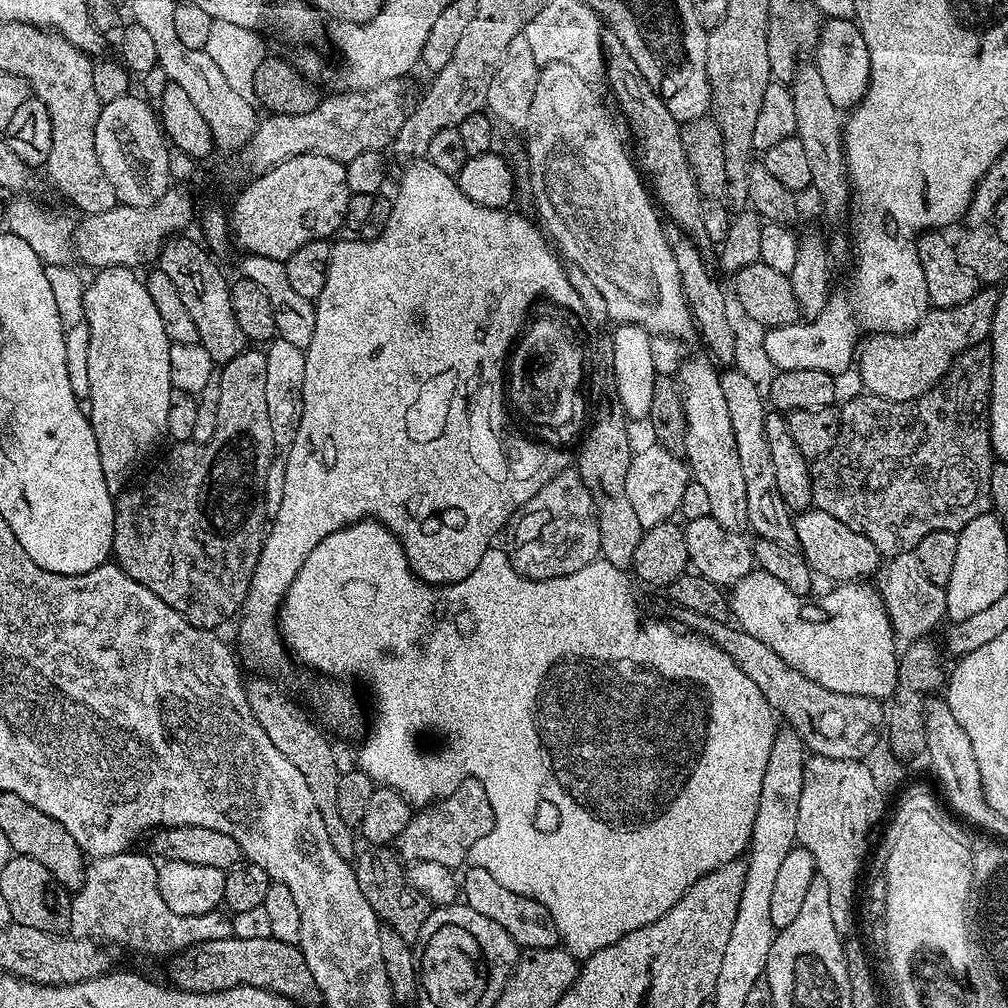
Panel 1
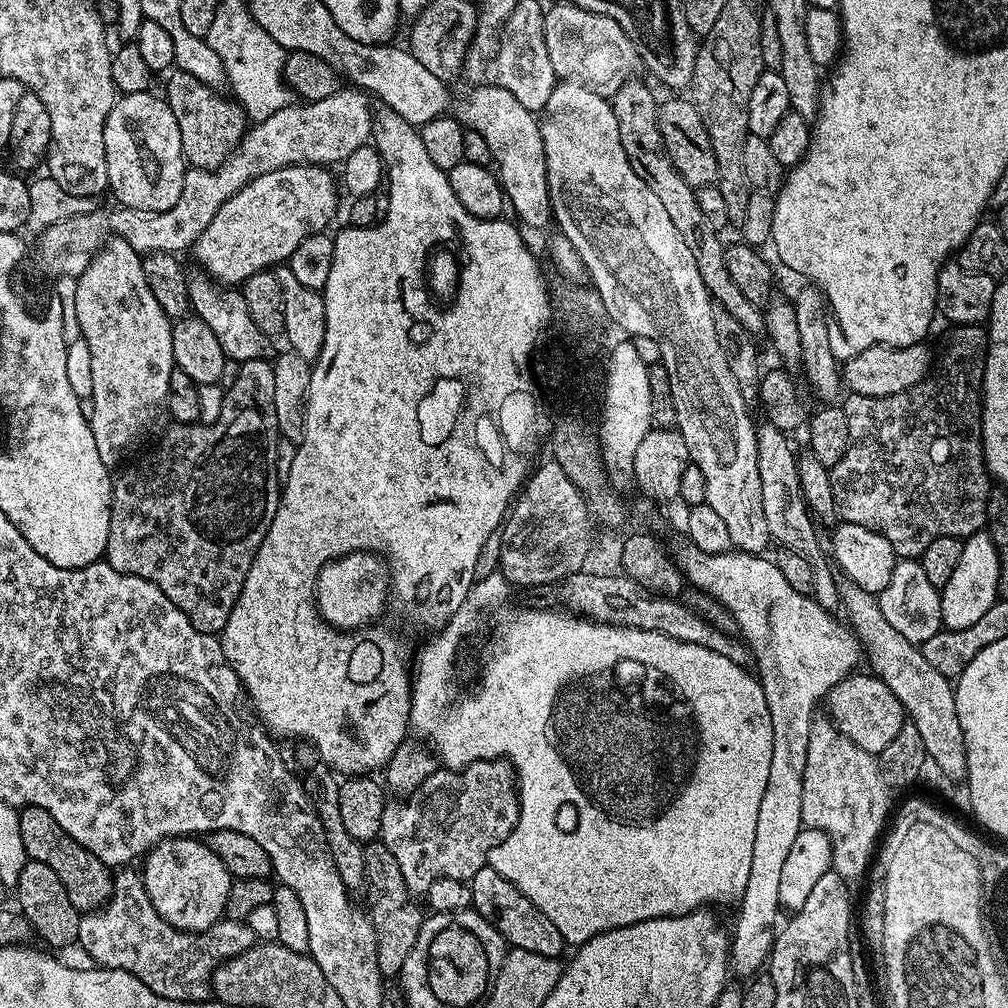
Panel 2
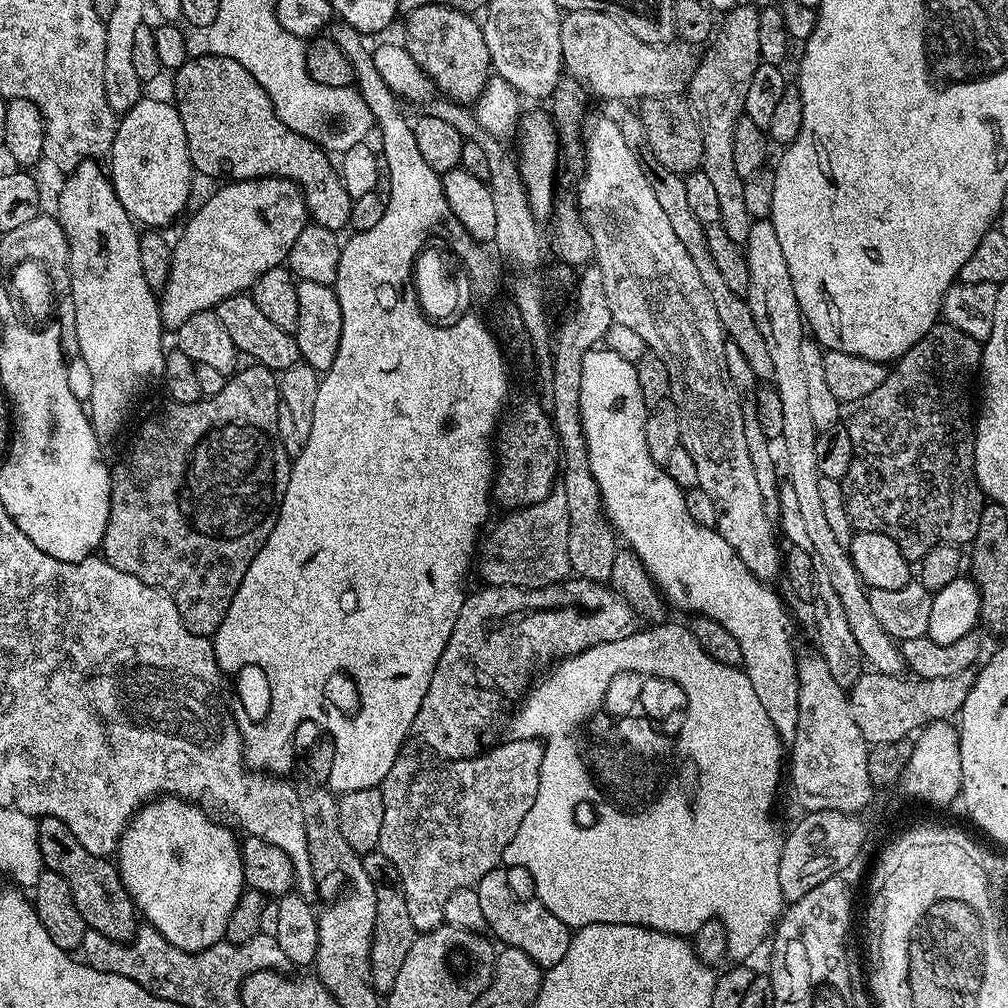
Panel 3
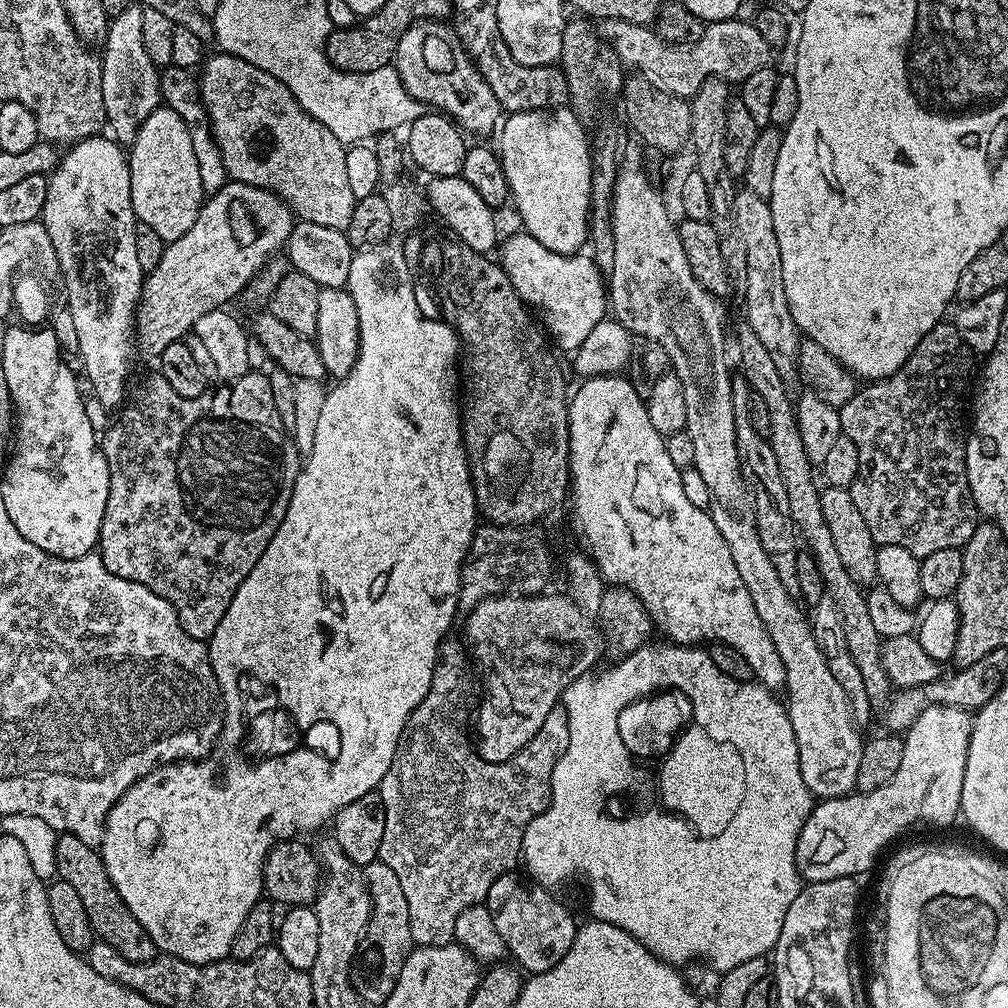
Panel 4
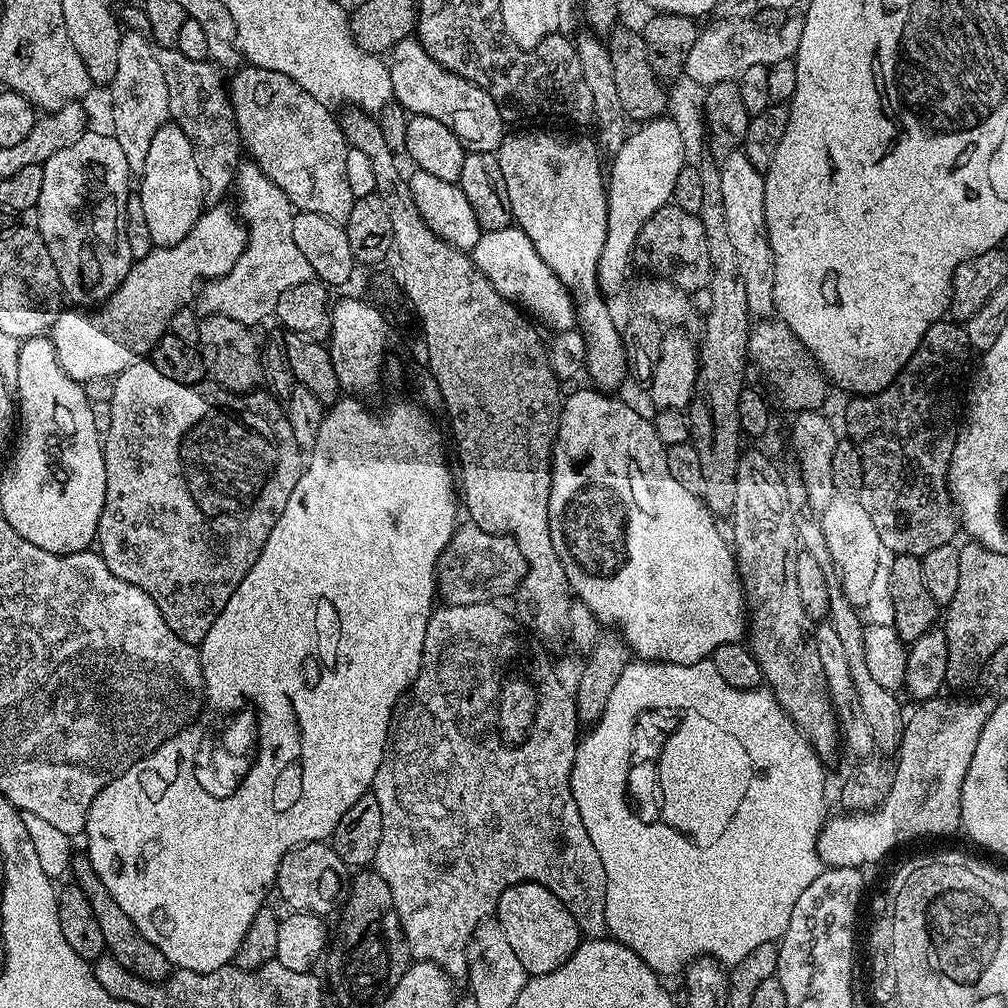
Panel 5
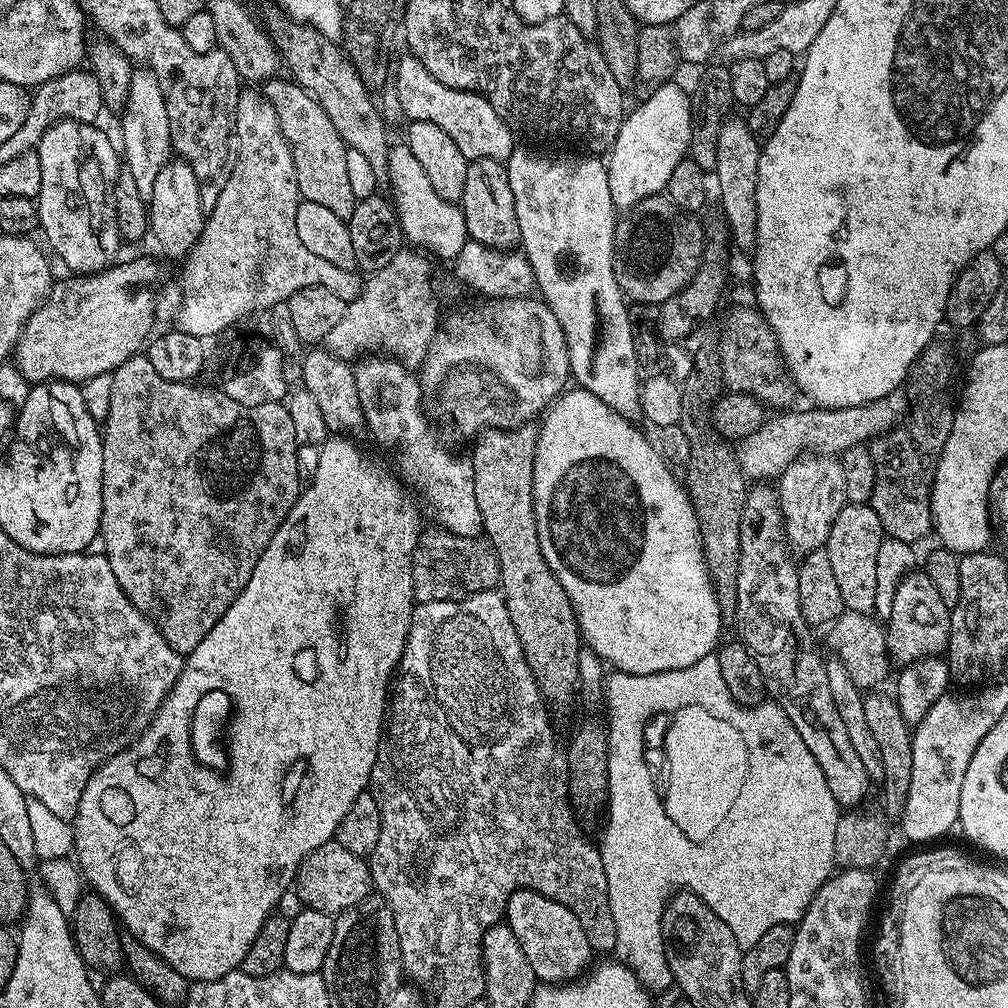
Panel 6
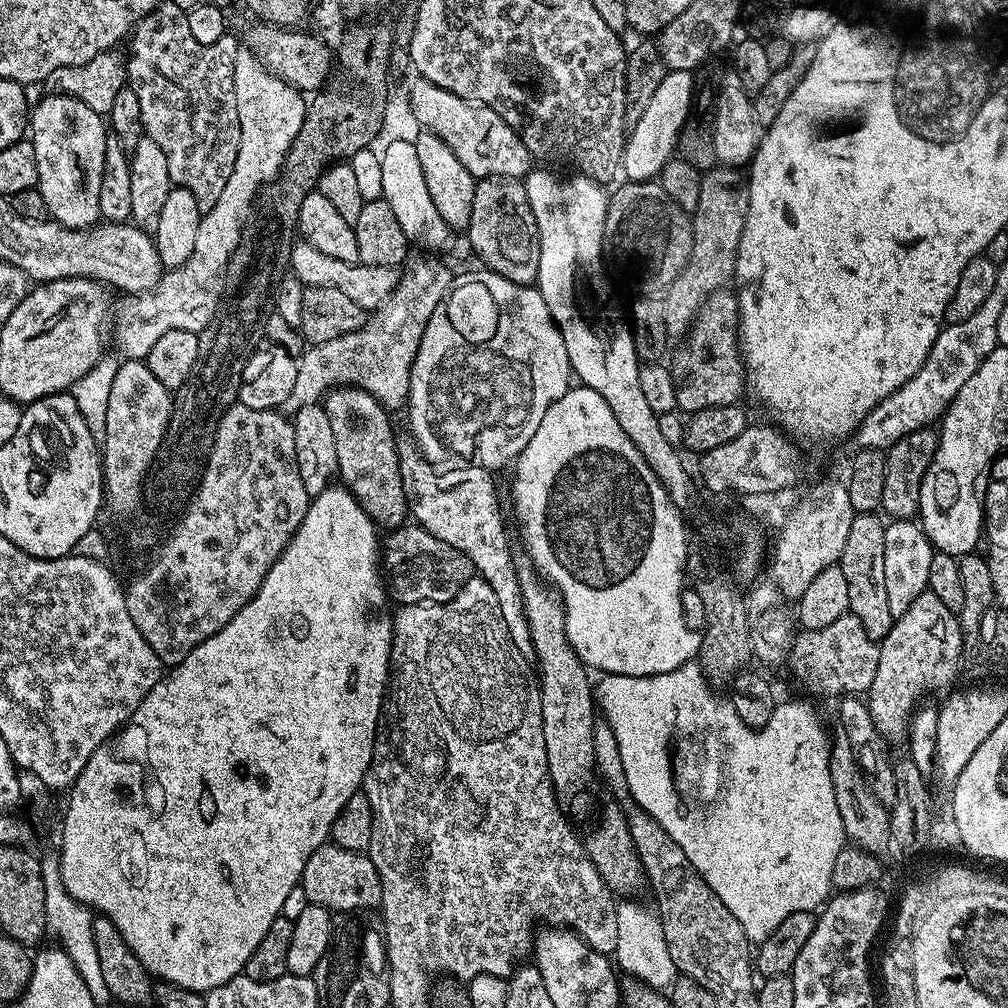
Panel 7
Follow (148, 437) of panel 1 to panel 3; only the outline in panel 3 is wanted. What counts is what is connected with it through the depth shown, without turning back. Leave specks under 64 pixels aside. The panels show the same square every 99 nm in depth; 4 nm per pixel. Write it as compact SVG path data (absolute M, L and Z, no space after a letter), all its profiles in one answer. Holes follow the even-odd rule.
M95 159L83 160L73 172L67 173L60 201L54 209L64 237L70 246L68 269L72 275L70 295L74 300L77 319L80 358L84 359L91 373L90 419L97 440L112 440L124 428L136 399L164 375L164 335L166 329L160 321L160 302L157 293L142 278L142 262L138 259L137 225L118 200L118 194L109 173L99 168Z

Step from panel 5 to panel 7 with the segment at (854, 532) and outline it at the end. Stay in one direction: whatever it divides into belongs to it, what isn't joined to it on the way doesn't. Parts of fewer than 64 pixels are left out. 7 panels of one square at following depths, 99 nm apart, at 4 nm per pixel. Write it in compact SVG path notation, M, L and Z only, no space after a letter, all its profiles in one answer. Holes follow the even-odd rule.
M856 514L850 522L850 534L846 538L846 550L840 555L840 569L846 578L846 586L850 593L849 613L862 622L866 634L877 642L890 634L893 617L886 595L886 562L884 547L886 546L885 521L876 514Z

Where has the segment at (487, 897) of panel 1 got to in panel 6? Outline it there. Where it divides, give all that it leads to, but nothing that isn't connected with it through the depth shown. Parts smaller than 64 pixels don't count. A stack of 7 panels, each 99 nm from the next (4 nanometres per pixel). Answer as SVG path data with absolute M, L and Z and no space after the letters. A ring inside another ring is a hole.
M520 888L508 899L506 923L514 932L514 937L518 938L518 945L522 946L522 951L526 954L526 959L530 962L537 981L548 986L564 986L569 982L579 981L589 971L594 953L586 938L586 930L582 930L582 922L578 922L575 914L566 910L566 906L562 906L562 902L554 902L529 888Z

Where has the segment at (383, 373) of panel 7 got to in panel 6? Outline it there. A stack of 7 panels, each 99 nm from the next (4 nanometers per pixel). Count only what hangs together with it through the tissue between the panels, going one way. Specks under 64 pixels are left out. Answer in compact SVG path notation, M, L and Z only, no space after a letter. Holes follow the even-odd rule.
M413 247L401 248L382 270L365 281L360 296L347 303L342 321L332 326L323 340L325 349L349 362L366 355L383 354L397 359L409 370L419 369L440 321L429 260Z

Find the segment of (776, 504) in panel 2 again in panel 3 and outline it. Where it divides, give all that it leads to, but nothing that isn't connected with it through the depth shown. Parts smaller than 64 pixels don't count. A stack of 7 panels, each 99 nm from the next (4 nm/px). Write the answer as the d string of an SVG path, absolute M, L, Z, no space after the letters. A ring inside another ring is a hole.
M787 482L780 484L780 515L778 517L778 528L789 541L791 547L803 550L805 554L810 554L810 562L814 562L814 574L816 575L816 597L810 602L812 608L812 620L816 623L816 644L820 659L830 666L830 674L838 686L845 690L851 690L861 675L866 671L866 661L858 642L854 638L850 626L846 622L846 610L842 607L842 601L838 594L834 594L834 586L830 586L830 577L826 574L826 566L822 566L822 558L814 551L811 539L806 530L804 515L801 513L798 497L794 495L794 486Z

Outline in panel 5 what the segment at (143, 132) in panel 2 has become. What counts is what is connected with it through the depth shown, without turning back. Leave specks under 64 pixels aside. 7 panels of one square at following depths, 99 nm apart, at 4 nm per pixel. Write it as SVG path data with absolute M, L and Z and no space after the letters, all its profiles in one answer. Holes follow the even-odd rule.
M175 122L166 123L158 130L139 180L138 195L142 202L142 214L146 214L146 227L150 230L152 243L158 248L172 248L182 242L190 230L194 230L201 212L206 208L204 183L202 174L198 174L192 143Z

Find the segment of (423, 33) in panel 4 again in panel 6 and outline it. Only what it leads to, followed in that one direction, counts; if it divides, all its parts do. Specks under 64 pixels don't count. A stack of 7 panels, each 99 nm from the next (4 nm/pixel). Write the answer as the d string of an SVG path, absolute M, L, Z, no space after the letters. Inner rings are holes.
M404 54L400 62L394 68L394 81L398 86L399 101L402 102L402 110L409 121L421 120L422 122L434 122L434 126L442 126L458 150L469 162L490 158L491 160L507 161L512 155L514 147L513 129L508 127L506 121L498 115L496 108L490 106L488 99L478 92L463 92L457 88L446 86L418 62L418 58L411 54Z

